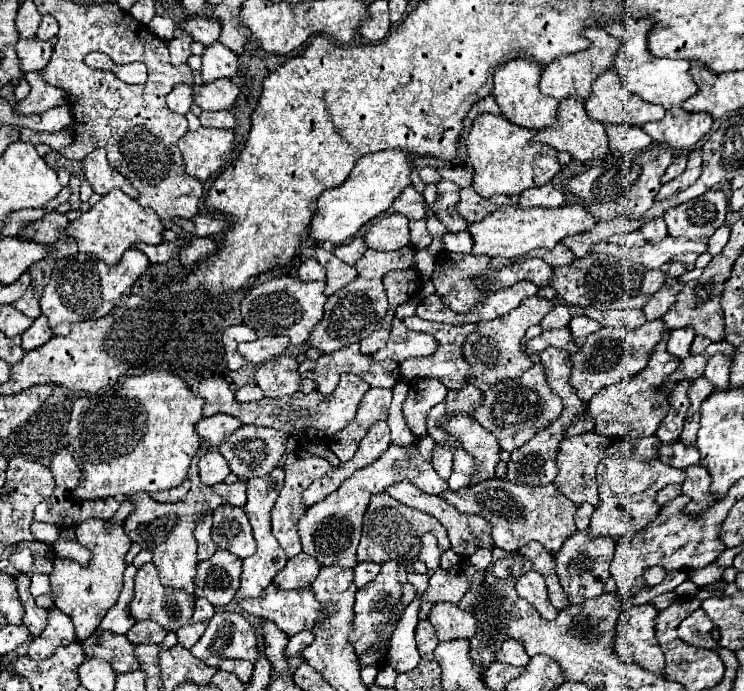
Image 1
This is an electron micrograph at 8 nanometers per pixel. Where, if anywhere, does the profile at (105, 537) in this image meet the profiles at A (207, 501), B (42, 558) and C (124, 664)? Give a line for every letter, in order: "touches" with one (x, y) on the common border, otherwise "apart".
A: touches (126, 534)
B: touches (52, 564)
C: touches (89, 635)

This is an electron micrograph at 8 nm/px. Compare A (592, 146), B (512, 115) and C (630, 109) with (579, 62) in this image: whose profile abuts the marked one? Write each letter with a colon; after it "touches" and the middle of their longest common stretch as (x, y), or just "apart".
A: touches (571, 95)
B: touches (543, 92)
C: touches (593, 82)

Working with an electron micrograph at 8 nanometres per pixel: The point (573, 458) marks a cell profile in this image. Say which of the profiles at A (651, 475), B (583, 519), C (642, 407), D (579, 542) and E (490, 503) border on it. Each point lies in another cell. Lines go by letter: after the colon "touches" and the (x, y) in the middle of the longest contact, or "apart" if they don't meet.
A: touches (596, 481)
B: touches (588, 503)
C: touches (601, 434)
D: apart
E: touches (564, 494)

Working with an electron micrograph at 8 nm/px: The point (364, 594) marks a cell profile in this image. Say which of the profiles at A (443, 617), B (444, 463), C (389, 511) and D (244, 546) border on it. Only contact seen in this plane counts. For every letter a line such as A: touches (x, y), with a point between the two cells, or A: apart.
A: apart
B: apart
C: touches (391, 559)
D: apart

